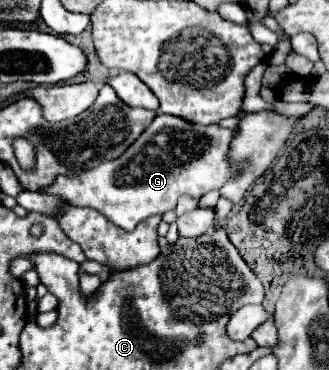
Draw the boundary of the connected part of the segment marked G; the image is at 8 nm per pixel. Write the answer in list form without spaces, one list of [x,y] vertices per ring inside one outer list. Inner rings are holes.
[[[158,114],[152,120],[152,124],[148,126],[148,130],[144,130],[144,134],[140,134],[140,138],[120,158],[116,158],[112,162],[104,162],[104,164],[100,164],[92,170],[86,170],[78,176],[72,176],[72,178],[58,176],[50,186],[40,188],[40,192],[58,196],[60,200],[68,202],[70,206],[94,208],[94,210],[102,212],[112,224],[116,224],[124,230],[132,230],[144,218],[174,210],[176,200],[182,194],[190,194],[190,196],[198,198],[210,190],[220,190],[220,186],[224,186],[236,174],[232,168],[228,168],[228,158],[226,158],[232,138],[234,138],[234,130],[226,130],[216,124],[210,124],[210,126],[190,124],[176,116]]]

